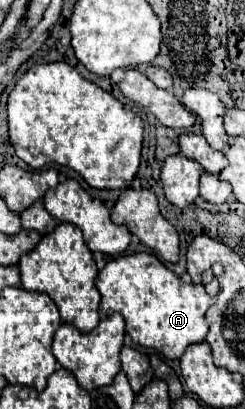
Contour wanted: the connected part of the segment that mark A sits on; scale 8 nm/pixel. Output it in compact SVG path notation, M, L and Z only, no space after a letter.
M123 254L111 258L97 276L97 290L101 292L101 314L119 312L125 318L125 328L135 344L155 348L163 356L181 358L185 348L203 342L207 336L205 312L213 298L205 292L203 284L183 282L169 268L165 268L155 254Z

